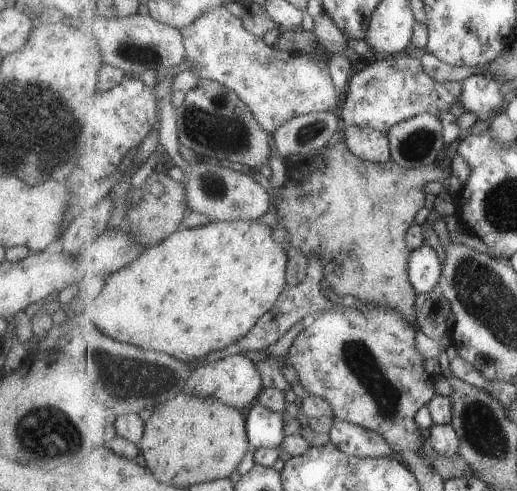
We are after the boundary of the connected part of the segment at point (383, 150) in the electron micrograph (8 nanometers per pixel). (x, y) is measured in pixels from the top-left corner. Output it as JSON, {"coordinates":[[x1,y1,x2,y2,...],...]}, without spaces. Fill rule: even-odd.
{"coordinates":[[349,126,345,128,345,133,345,141,362,159,381,164,393,159,389,132,362,126]]}

